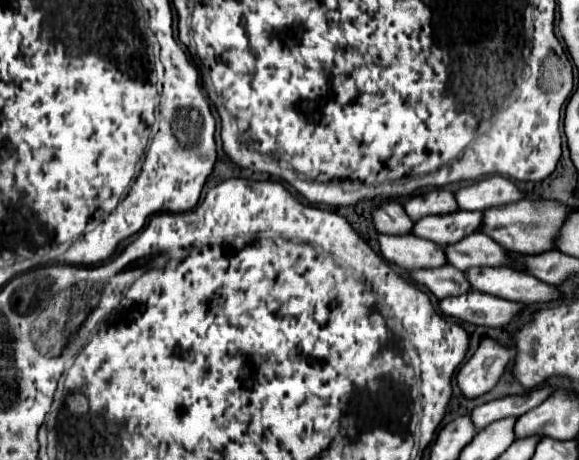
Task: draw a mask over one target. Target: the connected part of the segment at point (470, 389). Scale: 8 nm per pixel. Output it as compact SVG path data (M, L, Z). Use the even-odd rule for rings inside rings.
M490 338L482 340L476 354L456 374L456 382L462 396L478 398L484 392L492 390L500 380L508 360L510 360L510 352L504 346L496 344Z

